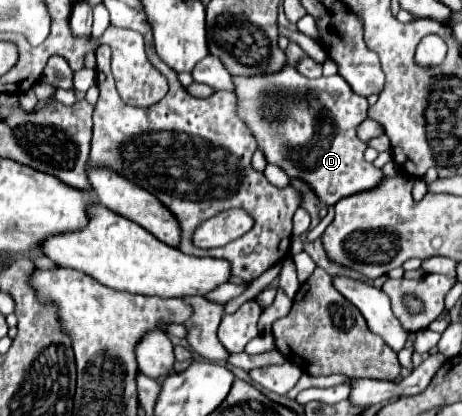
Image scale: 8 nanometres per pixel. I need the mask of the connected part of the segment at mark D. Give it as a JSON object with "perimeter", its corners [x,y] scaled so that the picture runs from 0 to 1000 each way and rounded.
{"perimeter":[[[621,156],[608,175],[582,185],[509,185],[509,228],[522,243],[522,281],[556,329],[561,358],[569,358],[582,392],[617,406],[626,425],[647,425],[665,435],[690,478],[708,493],[725,493],[734,478],[777,464],[781,454],[807,454],[825,435],[825,406],[807,401],[786,382],[794,349],[773,329],[773,300],[794,281],[794,238],[768,228],[755,200],[734,180],[665,190],[643,166]]]}

